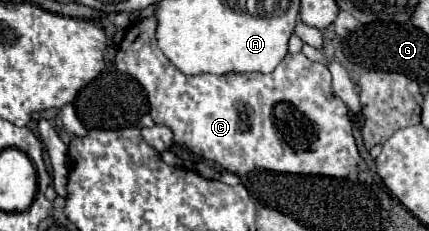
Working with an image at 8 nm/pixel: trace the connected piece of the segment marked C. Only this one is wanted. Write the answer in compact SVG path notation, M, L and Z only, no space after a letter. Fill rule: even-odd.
M143 19L131 29L127 29L125 39L117 51L115 65L119 71L135 77L147 93L149 113L157 125L165 125L173 131L173 143L189 147L195 155L219 163L235 175L245 175L255 169L279 171L279 173L301 173L301 175L327 175L327 177L345 177L357 169L359 153L351 131L351 119L347 105L331 89L331 73L325 65L309 61L303 53L287 55L273 73L225 73L225 75L185 75L181 73L157 47L155 39L155 19ZM289 103L297 113L301 113L313 127L315 137L303 149L295 151L277 129L275 123L275 105Z

